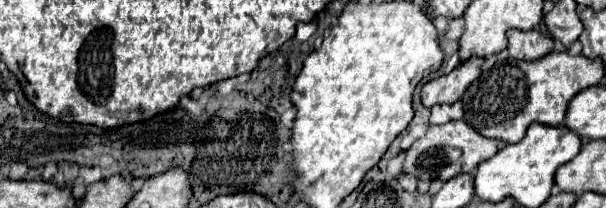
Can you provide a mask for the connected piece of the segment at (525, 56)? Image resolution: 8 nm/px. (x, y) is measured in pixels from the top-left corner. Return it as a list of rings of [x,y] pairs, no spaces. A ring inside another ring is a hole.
[[[508,30],[506,38],[508,38],[508,54],[516,60],[538,60],[548,52],[552,52],[554,48],[554,40],[550,36],[544,36],[534,30],[528,32]]]

